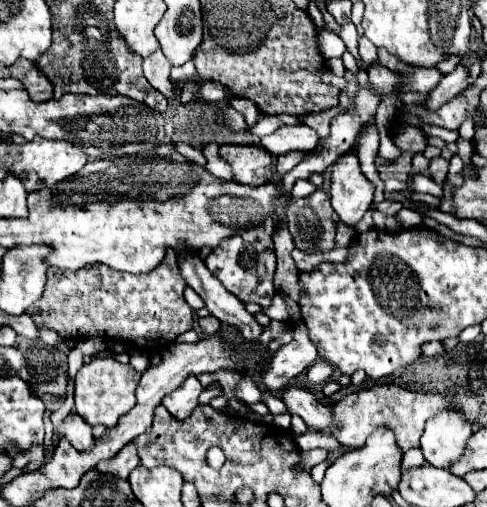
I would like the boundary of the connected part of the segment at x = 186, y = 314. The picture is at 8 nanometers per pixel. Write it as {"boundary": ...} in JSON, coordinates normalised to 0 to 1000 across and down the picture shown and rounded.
{"boundary":[[[345,491],[337,515],[308,538],[300,542],[271,542],[271,538],[251,538],[234,535],[222,523],[197,519],[168,527],[160,535],[115,535],[107,531],[99,542],[94,574],[86,590],[57,609],[66,621],[70,637],[78,645],[94,645],[115,653],[131,669],[168,669],[168,665],[209,665],[222,673],[259,673],[283,684],[296,684],[300,692],[308,688],[329,688],[353,673],[378,653],[390,653],[398,645],[398,613],[378,590],[378,570],[382,554],[370,542],[370,527],[361,515],[361,499]]]}

